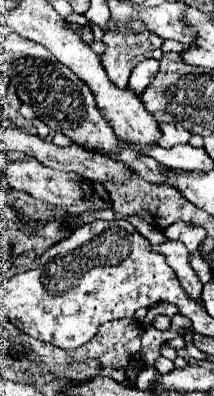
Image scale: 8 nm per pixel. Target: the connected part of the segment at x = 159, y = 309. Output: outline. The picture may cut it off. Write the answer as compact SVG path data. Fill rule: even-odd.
M159 303L159 305L153 305L153 307L149 307L147 317L143 319L143 325L145 325L145 327L149 327L157 315L173 317L173 315L177 315L177 313L179 313L179 309L177 309L175 305L171 305L171 303Z

